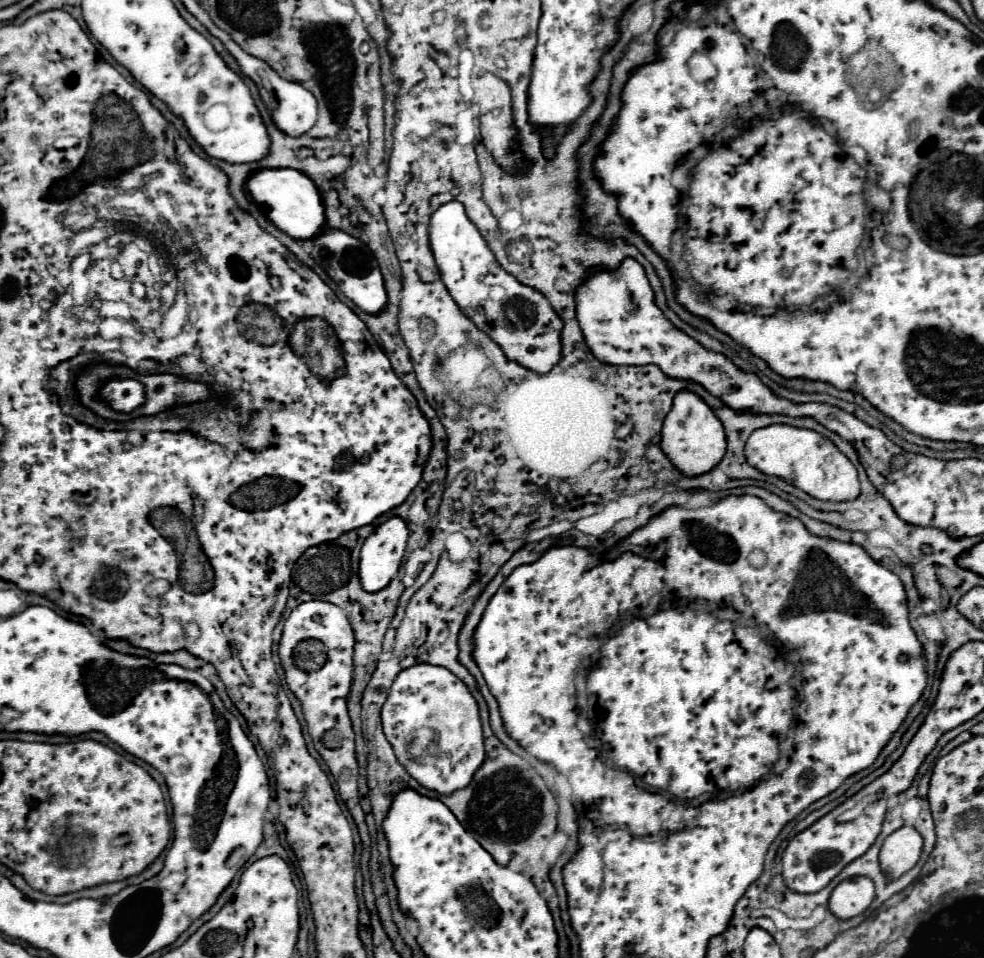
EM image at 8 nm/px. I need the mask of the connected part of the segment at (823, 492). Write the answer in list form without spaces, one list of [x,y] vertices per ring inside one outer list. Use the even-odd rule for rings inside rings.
[[[779,424],[759,428],[749,436],[745,444],[745,458],[747,464],[757,468],[759,472],[783,478],[785,482],[801,488],[805,494],[817,500],[847,502],[859,496],[859,480],[855,466],[843,452],[839,452],[831,444],[831,440],[813,430],[779,426]]]

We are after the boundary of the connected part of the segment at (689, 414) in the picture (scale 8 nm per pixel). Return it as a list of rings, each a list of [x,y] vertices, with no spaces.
[[[679,392],[661,430],[661,450],[671,464],[685,476],[701,476],[713,470],[725,456],[725,434],[719,418],[711,408],[691,392]]]

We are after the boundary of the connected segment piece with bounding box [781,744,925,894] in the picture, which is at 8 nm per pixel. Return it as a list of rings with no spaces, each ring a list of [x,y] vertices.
[[[907,744],[903,756],[879,778],[875,778],[871,784],[861,788],[857,794],[847,798],[843,804],[839,804],[835,810],[819,818],[813,826],[799,832],[789,846],[783,852],[783,880],[785,884],[795,892],[819,892],[825,888],[849,862],[863,856],[875,838],[881,832],[883,818],[887,814],[887,798],[893,794],[899,794],[907,790],[925,760],[923,756],[923,744]]]

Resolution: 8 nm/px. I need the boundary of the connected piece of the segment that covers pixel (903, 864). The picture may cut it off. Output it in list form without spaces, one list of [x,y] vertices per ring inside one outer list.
[[[903,826],[895,830],[891,836],[885,838],[879,852],[879,864],[883,874],[889,880],[901,878],[917,864],[921,850],[923,850],[923,838],[919,836],[919,832],[915,832],[915,828]]]

